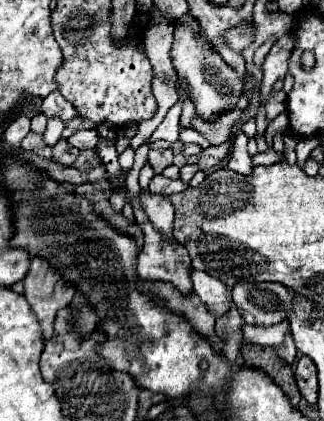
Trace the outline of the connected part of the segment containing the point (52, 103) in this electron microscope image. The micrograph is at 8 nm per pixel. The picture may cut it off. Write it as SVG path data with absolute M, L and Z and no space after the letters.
M53 91L53 93L49 93L49 95L43 99L41 111L43 111L47 117L61 117L63 121L77 117L75 107L69 105L69 101L65 101L59 91Z

